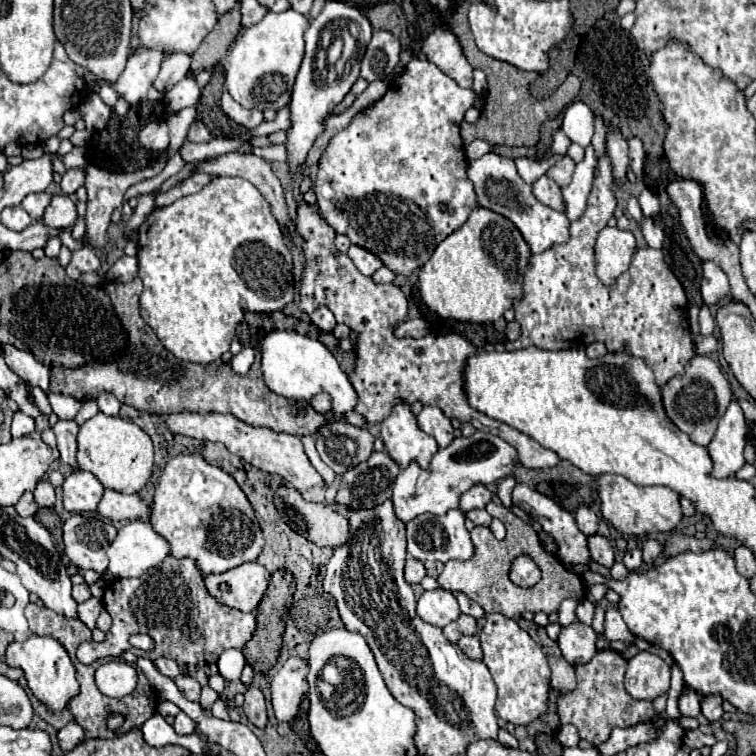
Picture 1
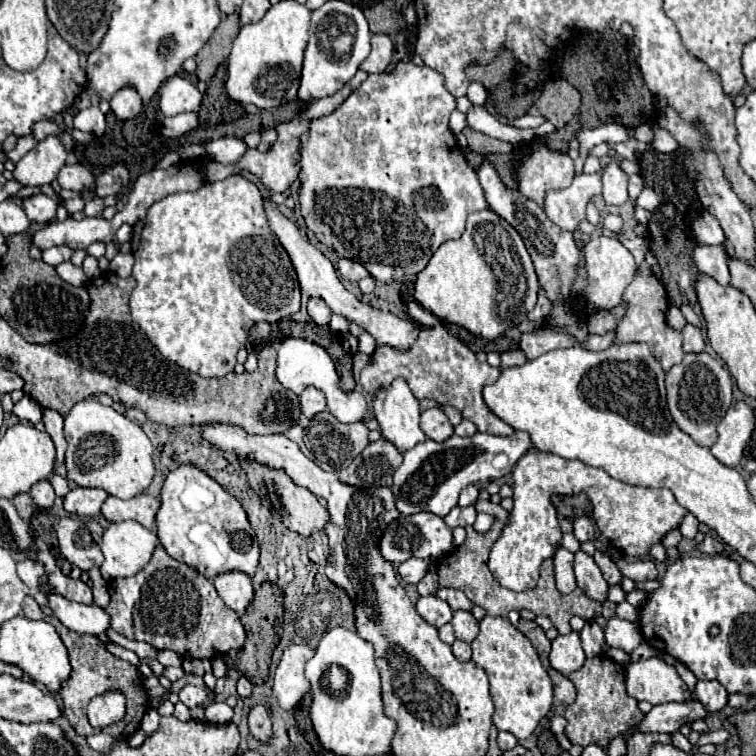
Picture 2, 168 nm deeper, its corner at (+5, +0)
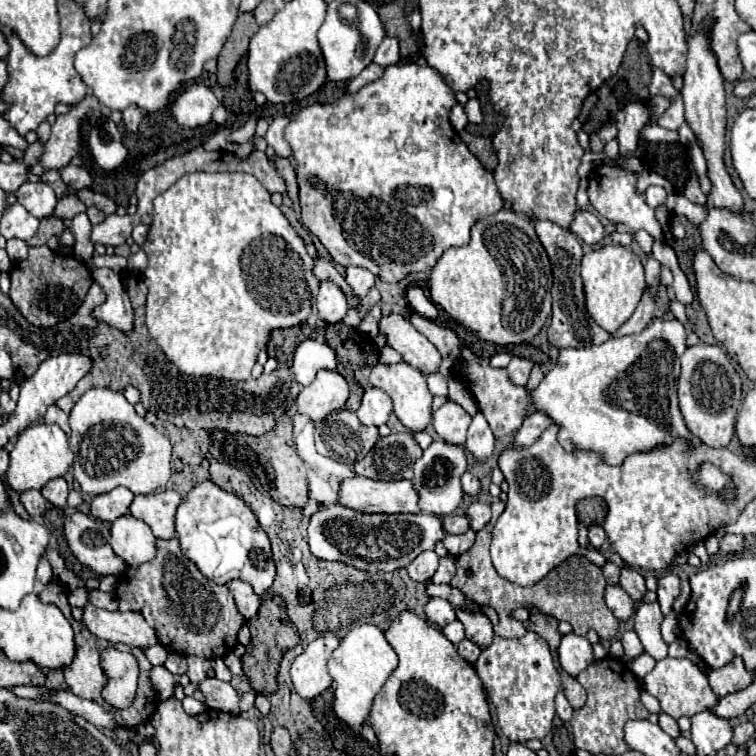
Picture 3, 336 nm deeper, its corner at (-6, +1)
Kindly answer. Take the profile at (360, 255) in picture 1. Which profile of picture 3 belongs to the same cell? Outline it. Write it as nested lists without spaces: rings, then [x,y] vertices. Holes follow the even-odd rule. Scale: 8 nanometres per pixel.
[[[348,267],[346,269],[346,283],[352,287],[352,293],[362,299],[372,287],[374,287],[376,277],[364,269],[364,267]]]

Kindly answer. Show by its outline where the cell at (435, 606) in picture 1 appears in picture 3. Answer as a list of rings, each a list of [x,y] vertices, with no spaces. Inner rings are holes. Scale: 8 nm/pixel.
[[[430,599],[424,605],[424,613],[426,613],[428,621],[434,623],[434,625],[438,625],[440,629],[446,627],[448,623],[452,623],[456,619],[454,607],[448,601],[444,601],[444,599]]]

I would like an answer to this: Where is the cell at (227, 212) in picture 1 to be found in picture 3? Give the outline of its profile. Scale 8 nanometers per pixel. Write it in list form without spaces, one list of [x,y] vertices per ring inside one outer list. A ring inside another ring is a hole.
[[[188,173],[180,177],[168,191],[160,193],[154,199],[154,219],[150,225],[148,241],[144,243],[144,251],[148,255],[148,267],[144,271],[144,283],[148,287],[148,301],[146,301],[146,327],[164,355],[186,375],[196,377],[220,377],[226,381],[246,381],[250,379],[250,371],[258,359],[258,353],[266,347],[272,329],[294,327],[306,323],[312,311],[312,287],[318,285],[312,267],[314,259],[308,255],[306,245],[292,229],[288,219],[282,211],[270,201],[270,193],[262,187],[262,183],[248,173]]]

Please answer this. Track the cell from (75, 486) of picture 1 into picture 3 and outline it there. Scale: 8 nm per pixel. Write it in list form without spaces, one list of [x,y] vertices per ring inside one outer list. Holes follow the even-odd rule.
[[[116,487],[110,493],[96,495],[92,501],[92,515],[102,519],[102,521],[116,521],[122,515],[128,515],[128,507],[134,499],[134,493],[128,491],[126,487]]]

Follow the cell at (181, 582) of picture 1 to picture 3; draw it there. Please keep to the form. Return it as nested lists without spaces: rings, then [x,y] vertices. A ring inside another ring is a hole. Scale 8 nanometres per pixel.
[[[158,539],[156,541],[156,557],[148,563],[142,563],[140,567],[128,567],[124,575],[118,579],[116,587],[116,599],[120,611],[138,611],[144,615],[144,619],[158,631],[158,637],[162,639],[164,647],[178,655],[198,655],[206,659],[224,657],[230,653],[238,643],[238,631],[244,625],[244,617],[238,613],[234,605],[234,597],[228,591],[226,585],[210,583],[196,565],[180,551],[178,539]]]

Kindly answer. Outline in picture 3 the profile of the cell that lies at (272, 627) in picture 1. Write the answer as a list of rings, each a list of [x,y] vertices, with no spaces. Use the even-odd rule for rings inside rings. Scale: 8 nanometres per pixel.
[[[266,593],[262,597],[258,617],[250,619],[248,627],[250,627],[250,633],[252,633],[252,641],[246,647],[246,653],[242,655],[242,671],[248,677],[252,689],[256,693],[268,697],[278,689],[276,675],[278,675],[278,665],[280,665],[282,655],[288,649],[292,649],[292,647],[296,647],[300,643],[300,635],[298,635],[296,627],[292,625],[292,621],[286,615],[284,601],[280,597],[276,597],[276,595],[270,595],[270,593]]]

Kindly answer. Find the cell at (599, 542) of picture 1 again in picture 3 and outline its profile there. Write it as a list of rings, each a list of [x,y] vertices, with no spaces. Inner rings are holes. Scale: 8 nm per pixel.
[[[624,567],[622,569],[620,585],[632,597],[632,601],[636,601],[636,603],[640,603],[644,599],[644,593],[648,591],[646,585],[644,585],[644,577],[636,569],[632,569],[632,567]]]

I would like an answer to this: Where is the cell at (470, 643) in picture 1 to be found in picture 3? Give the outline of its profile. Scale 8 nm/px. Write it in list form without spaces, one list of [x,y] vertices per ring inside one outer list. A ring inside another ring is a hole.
[[[470,639],[460,641],[460,643],[456,645],[456,651],[458,651],[458,655],[460,655],[462,659],[466,659],[468,663],[474,663],[474,661],[478,659],[478,655],[480,655],[480,647],[478,647],[476,643],[472,643]]]

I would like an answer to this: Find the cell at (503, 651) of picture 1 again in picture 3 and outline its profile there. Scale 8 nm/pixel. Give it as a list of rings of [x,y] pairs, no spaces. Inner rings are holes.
[[[528,631],[522,639],[504,639],[504,637],[494,637],[492,645],[486,647],[478,661],[474,663],[478,677],[484,683],[484,689],[488,693],[488,699],[496,707],[498,713],[498,725],[502,733],[510,741],[530,741],[530,739],[542,739],[550,729],[552,729],[552,719],[556,715],[554,711],[554,697],[560,691],[560,675],[554,667],[548,643],[536,635],[534,631]]]

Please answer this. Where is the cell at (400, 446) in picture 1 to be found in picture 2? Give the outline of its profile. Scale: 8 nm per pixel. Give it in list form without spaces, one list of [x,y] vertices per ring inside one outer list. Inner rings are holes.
[[[403,378],[393,380],[389,390],[381,390],[377,394],[373,412],[383,438],[389,440],[399,452],[407,452],[427,440],[419,428],[419,402]]]

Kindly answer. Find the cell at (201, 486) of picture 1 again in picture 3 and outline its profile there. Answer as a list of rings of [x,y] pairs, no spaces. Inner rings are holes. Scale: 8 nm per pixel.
[[[212,481],[200,483],[180,503],[176,513],[176,531],[184,555],[196,563],[200,573],[212,583],[224,585],[242,579],[252,585],[258,597],[272,587],[276,565],[272,561],[268,535],[240,497],[222,491]]]

